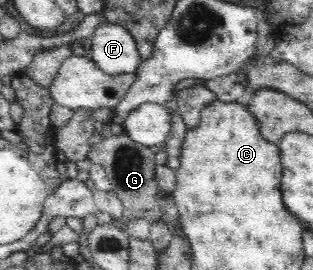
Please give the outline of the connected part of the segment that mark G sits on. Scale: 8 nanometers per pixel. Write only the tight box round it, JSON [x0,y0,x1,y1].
[87,131,163,225]

